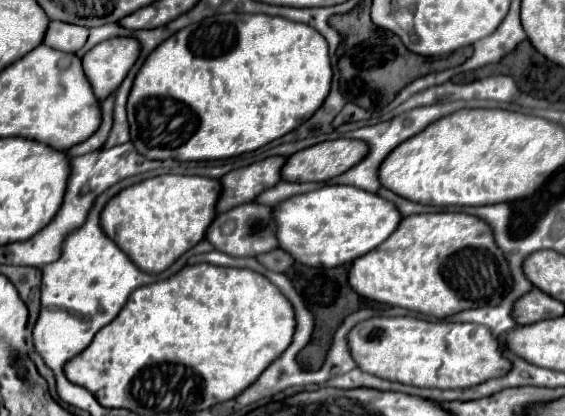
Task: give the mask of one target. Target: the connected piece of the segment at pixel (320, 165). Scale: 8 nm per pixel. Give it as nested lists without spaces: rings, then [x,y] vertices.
[[[326,140],[288,156],[280,176],[286,182],[326,182],[358,164],[366,152],[368,146],[360,140]]]

